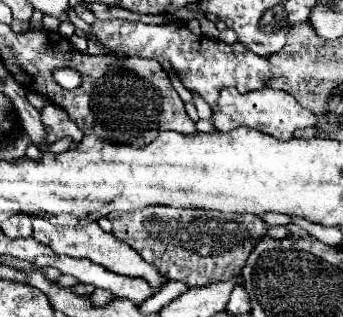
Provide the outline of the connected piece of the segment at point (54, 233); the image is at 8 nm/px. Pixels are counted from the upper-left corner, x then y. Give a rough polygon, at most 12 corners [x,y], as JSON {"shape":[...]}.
{"shape":[[31,215],[33,239],[159,289],[165,277],[97,223],[59,227]]}

